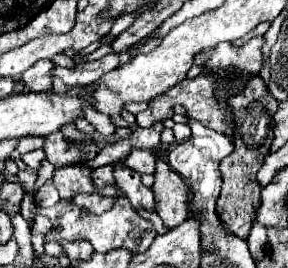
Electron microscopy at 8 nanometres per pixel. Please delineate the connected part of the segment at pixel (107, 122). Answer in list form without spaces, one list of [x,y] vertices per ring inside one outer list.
[[[90,108],[86,110],[86,120],[96,128],[96,132],[100,132],[102,136],[110,136],[118,130],[118,126],[110,120],[110,116],[100,114],[100,112],[92,112]]]

